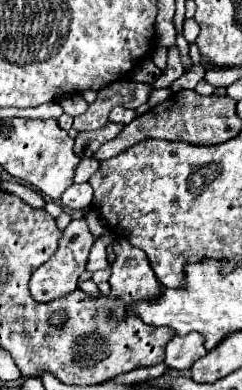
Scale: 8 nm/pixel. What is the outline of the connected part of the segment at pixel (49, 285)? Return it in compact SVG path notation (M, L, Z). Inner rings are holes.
M73 218L71 224L63 230L63 236L59 240L59 248L53 254L53 258L33 272L31 282L29 282L31 296L37 302L49 302L49 300L55 300L57 296L63 296L65 292L73 292L73 288L77 288L79 276L85 272L85 266L89 260L89 250L93 246L93 242L95 242L95 238L87 228L87 220L85 218Z

